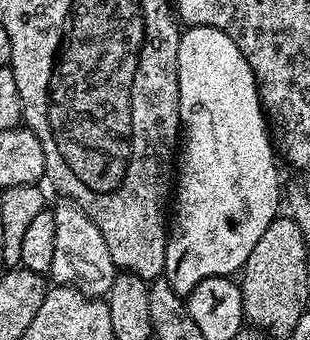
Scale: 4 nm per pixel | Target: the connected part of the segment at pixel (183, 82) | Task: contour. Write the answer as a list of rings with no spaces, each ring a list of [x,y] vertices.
[[[209,26],[188,27],[179,37],[177,46],[177,82],[179,83],[179,123],[182,128],[181,136],[181,159],[177,164],[177,179],[173,184],[173,219],[169,224],[169,235],[167,237],[167,249],[165,250],[165,266],[163,267],[165,279],[177,294],[186,298],[195,289],[197,282],[205,282],[205,278],[214,276],[234,277],[242,269],[244,262],[253,254],[253,246],[265,230],[280,215],[281,209],[281,188],[279,192],[279,168],[275,165],[277,152],[273,147],[273,136],[267,133],[268,117],[263,110],[263,104],[259,100],[259,83],[255,81],[253,70],[245,58],[245,54],[229,38],[228,34]]]

